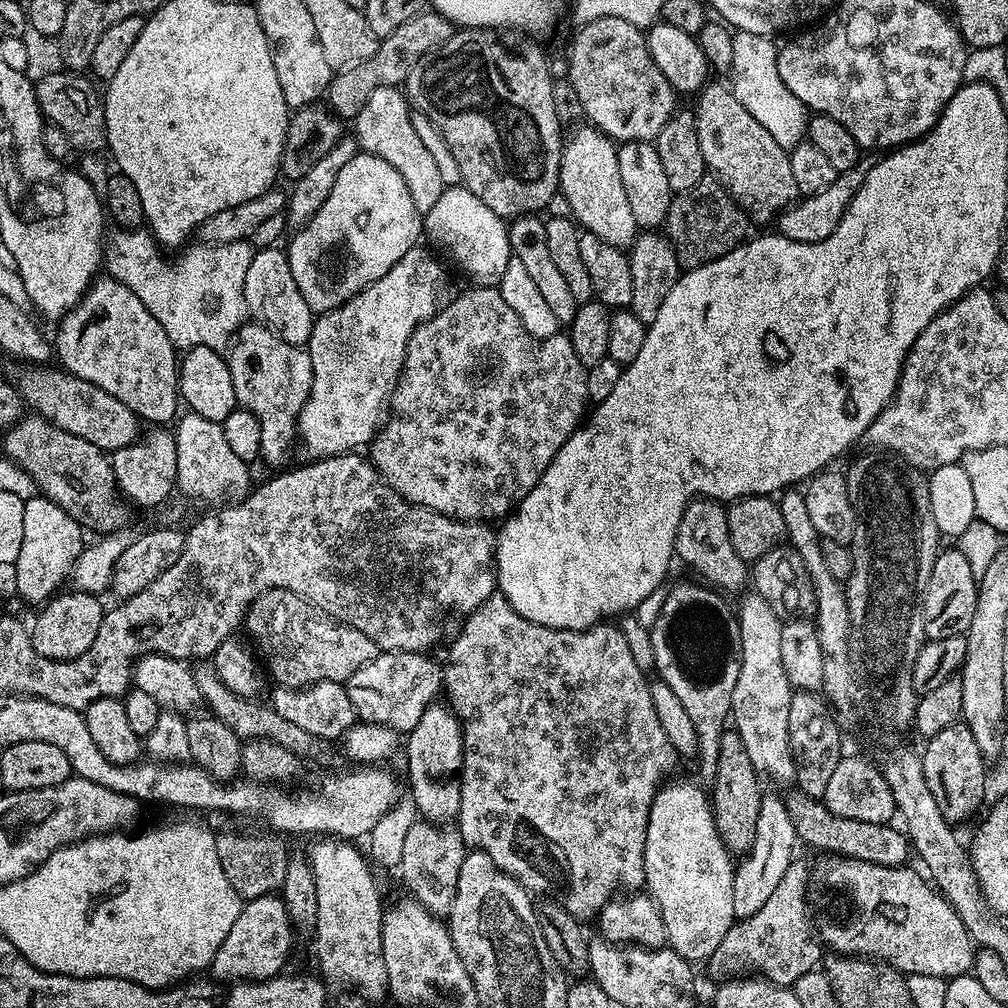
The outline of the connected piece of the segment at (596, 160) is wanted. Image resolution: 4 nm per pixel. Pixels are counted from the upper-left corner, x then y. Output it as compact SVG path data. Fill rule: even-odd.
M587 127L578 131L572 142L563 147L559 189L569 201L571 213L579 225L610 246L626 252L634 247L640 229L631 213L626 190L623 189L621 167L618 166L617 158L619 149L611 137L595 127Z

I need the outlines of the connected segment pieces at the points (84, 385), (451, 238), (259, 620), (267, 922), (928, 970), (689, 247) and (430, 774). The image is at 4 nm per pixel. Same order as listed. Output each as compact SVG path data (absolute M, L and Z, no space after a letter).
M24 366L20 377L14 380L23 403L33 408L37 417L48 421L53 426L85 438L94 443L103 452L113 452L126 448L139 437L139 419L124 402L118 401L101 387L94 386L86 379L78 378L63 367L44 368L48 366Z
M463 186L445 187L442 198L438 198L438 202L423 213L422 232L433 249L441 248L472 282L480 286L499 285L513 256L505 217L494 214L482 198Z
M275 588L264 592L253 602L250 609L250 624L252 620L252 636L256 639L255 647L264 651L268 659L268 668L272 671L275 683L281 688L311 688L312 685L327 680L347 682L362 666L366 666L378 654L378 649L362 630L354 630L341 620L327 616L317 604L311 604L297 592L285 588Z
M270 895L247 901L241 907L234 926L230 926L226 942L218 946L218 954L214 954L210 965L210 973L216 980L225 980L225 985L228 986L271 980L273 976L281 975L283 968L280 967L288 960L292 932L294 933L294 925L288 918L283 899Z
M833 854L822 859L808 877L807 907L815 935L825 949L845 956L875 958L901 974L951 978L971 973L972 935L924 876L925 881L908 866L878 865Z
M705 178L689 192L681 192L673 199L666 221L666 236L676 252L678 264L685 269L696 268L733 252L749 235L748 224L749 217L724 185L715 179Z
M434 702L419 719L418 726L407 733L408 740L408 786L412 790L410 801L416 807L419 819L432 825L448 826L460 815L462 806L462 790L460 789L460 774L464 766L464 735L460 729L460 721L456 719L451 707Z

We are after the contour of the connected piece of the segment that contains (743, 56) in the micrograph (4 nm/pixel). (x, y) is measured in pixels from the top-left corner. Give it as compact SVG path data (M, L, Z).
M750 31L736 32L733 38L730 90L738 102L750 110L750 114L766 127L776 142L791 152L805 141L810 112L806 105L793 94L778 70L777 44L771 37L752 34Z

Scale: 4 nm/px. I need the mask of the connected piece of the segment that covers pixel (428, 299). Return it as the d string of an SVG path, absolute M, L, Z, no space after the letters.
M424 246L410 249L398 258L398 262L394 262L394 266L390 266L390 270L386 270L386 274L382 274L382 278L350 297L342 306L319 313L313 319L312 334L306 345L310 362L313 363L312 395L298 419L299 435L308 443L310 451L318 452L316 454L323 457L339 456L360 450L364 443L365 447L373 439L378 430L374 418L382 418L378 402L386 402L389 399L386 390L396 386L404 369L404 355L414 330L438 315L454 298L452 280L447 270L431 254Z

